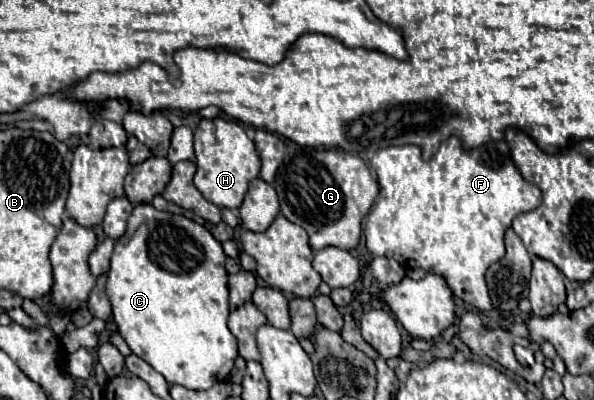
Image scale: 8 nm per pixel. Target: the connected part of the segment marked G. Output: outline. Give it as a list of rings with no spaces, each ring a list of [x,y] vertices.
[[[295,148],[287,152],[273,188],[277,190],[281,212],[287,220],[307,230],[313,250],[325,246],[353,250],[361,238],[361,222],[379,196],[379,182],[367,164],[339,148]]]

